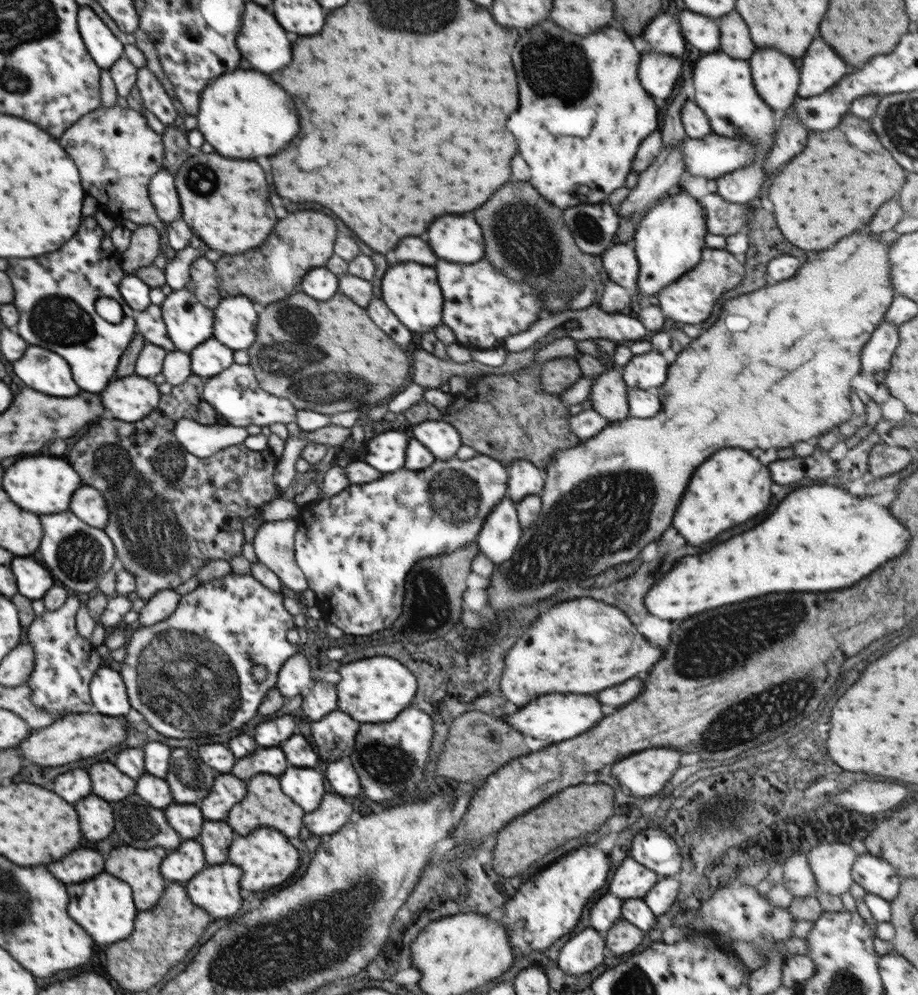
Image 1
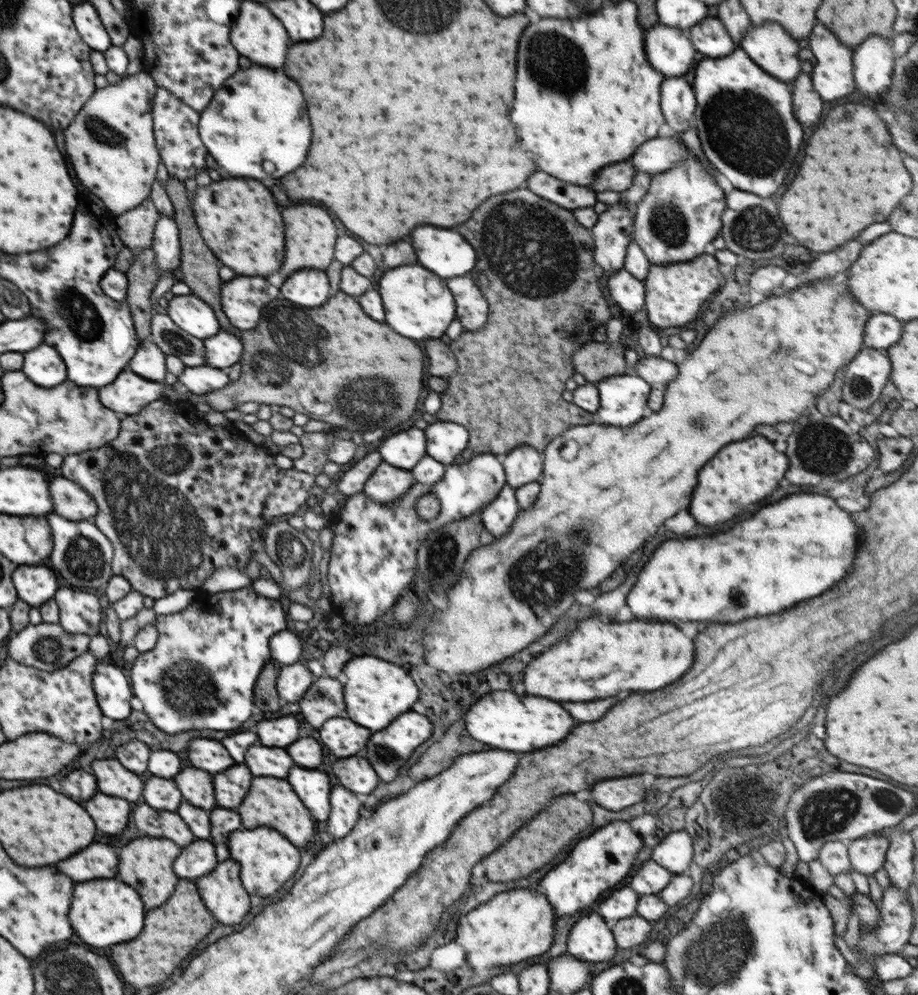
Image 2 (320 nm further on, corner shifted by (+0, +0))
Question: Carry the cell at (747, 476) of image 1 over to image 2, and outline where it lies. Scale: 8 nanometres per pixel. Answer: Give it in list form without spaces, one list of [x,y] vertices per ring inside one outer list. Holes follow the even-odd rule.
[[[752,436],[740,442],[732,442],[724,446],[698,474],[698,484],[692,494],[690,514],[696,518],[698,524],[716,526],[722,522],[728,522],[728,518],[736,518],[738,512],[744,512],[750,508],[750,504],[756,504],[770,496],[780,480],[784,478],[784,472],[788,470],[788,458],[774,448],[772,442],[768,442],[764,436]]]

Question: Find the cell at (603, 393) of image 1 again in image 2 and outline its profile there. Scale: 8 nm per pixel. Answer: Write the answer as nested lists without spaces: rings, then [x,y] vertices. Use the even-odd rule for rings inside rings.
[[[658,356],[642,358],[634,366],[627,367],[627,374],[637,374],[648,384],[667,384],[678,374],[676,363]]]

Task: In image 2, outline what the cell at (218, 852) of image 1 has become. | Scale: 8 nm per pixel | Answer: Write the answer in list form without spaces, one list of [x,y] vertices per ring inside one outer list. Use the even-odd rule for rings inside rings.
[[[216,808],[210,814],[210,820],[212,820],[212,842],[216,846],[216,856],[220,862],[224,862],[224,860],[228,860],[228,854],[230,854],[228,834],[234,830],[240,830],[242,820],[236,812],[224,810],[224,808]]]

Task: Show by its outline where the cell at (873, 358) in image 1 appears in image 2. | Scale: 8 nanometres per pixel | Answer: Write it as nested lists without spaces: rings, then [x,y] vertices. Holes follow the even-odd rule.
[[[864,346],[844,367],[843,400],[858,410],[868,410],[885,393],[891,362],[886,351]]]

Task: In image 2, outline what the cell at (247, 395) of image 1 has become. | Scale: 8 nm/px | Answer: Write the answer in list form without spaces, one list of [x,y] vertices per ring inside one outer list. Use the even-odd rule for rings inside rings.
[[[208,366],[184,367],[182,374],[177,376],[189,393],[203,396],[221,388],[232,382],[228,378],[228,372],[219,368]]]

